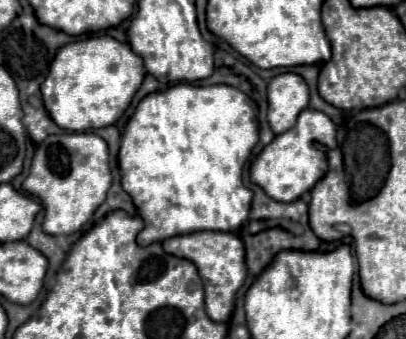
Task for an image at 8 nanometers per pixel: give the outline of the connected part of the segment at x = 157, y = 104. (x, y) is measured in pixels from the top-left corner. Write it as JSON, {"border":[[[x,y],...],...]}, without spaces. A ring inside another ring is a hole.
{"border":[[[177,83],[167,91],[143,97],[129,119],[119,151],[119,171],[123,189],[137,205],[145,227],[137,235],[141,247],[163,243],[169,237],[195,231],[237,231],[249,219],[253,193],[243,184],[243,165],[257,143],[257,115],[249,99],[229,85],[189,85]]]}

